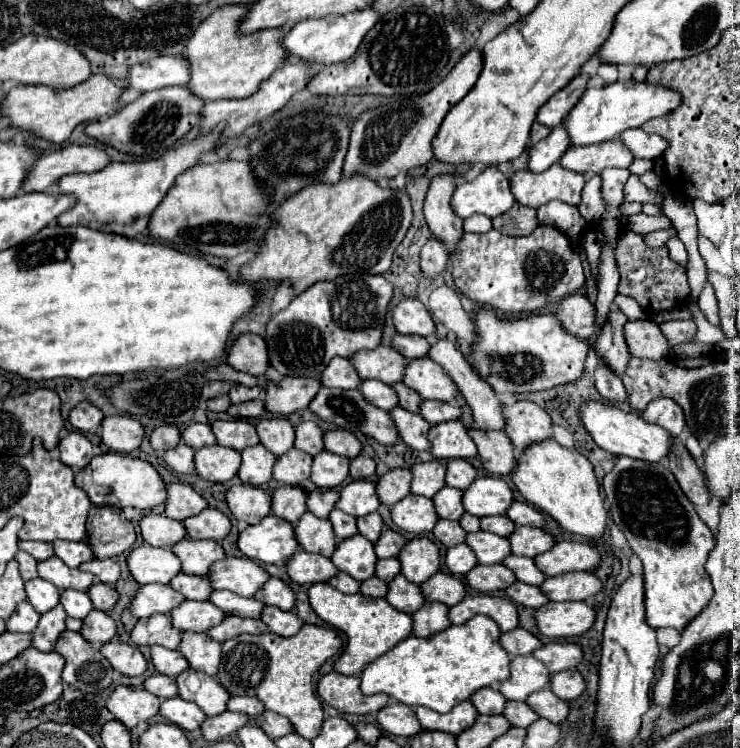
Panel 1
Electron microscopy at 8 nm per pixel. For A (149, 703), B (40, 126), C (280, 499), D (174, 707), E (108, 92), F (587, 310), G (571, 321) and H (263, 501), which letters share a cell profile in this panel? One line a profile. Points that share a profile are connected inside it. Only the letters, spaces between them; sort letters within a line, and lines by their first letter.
A
B E
C
D
F G
H

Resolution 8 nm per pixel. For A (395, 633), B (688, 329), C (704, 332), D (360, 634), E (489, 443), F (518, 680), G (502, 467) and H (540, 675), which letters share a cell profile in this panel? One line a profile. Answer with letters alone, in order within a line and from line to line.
A D
B
C
E G
F H

